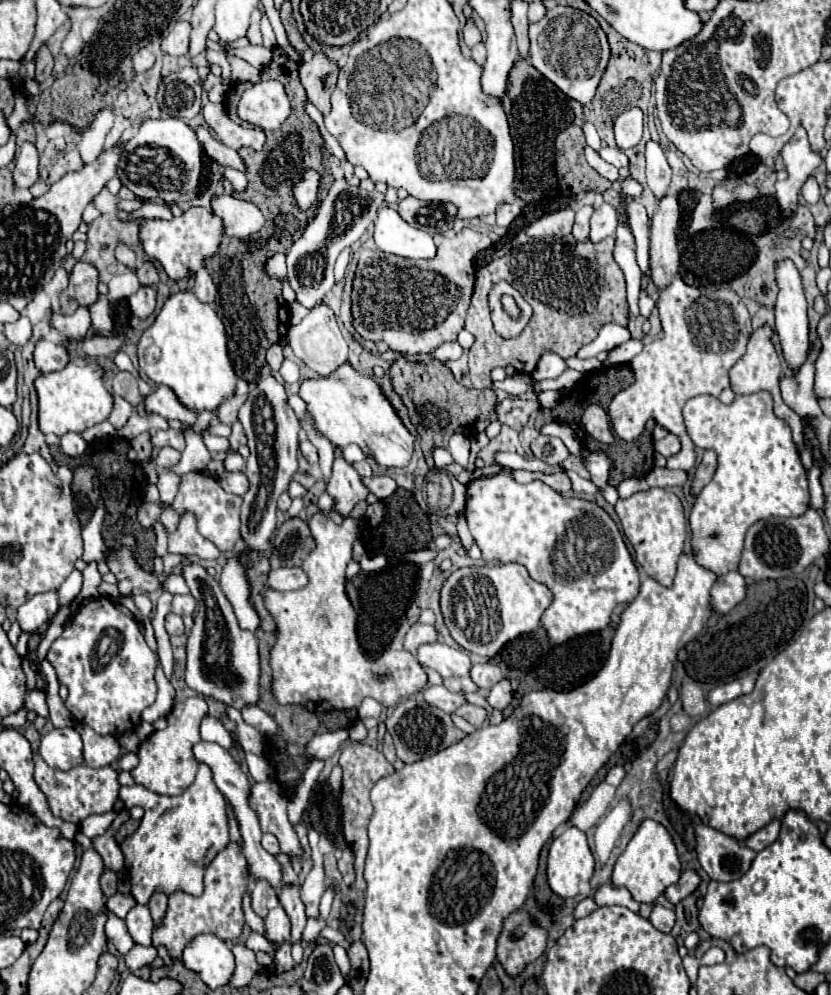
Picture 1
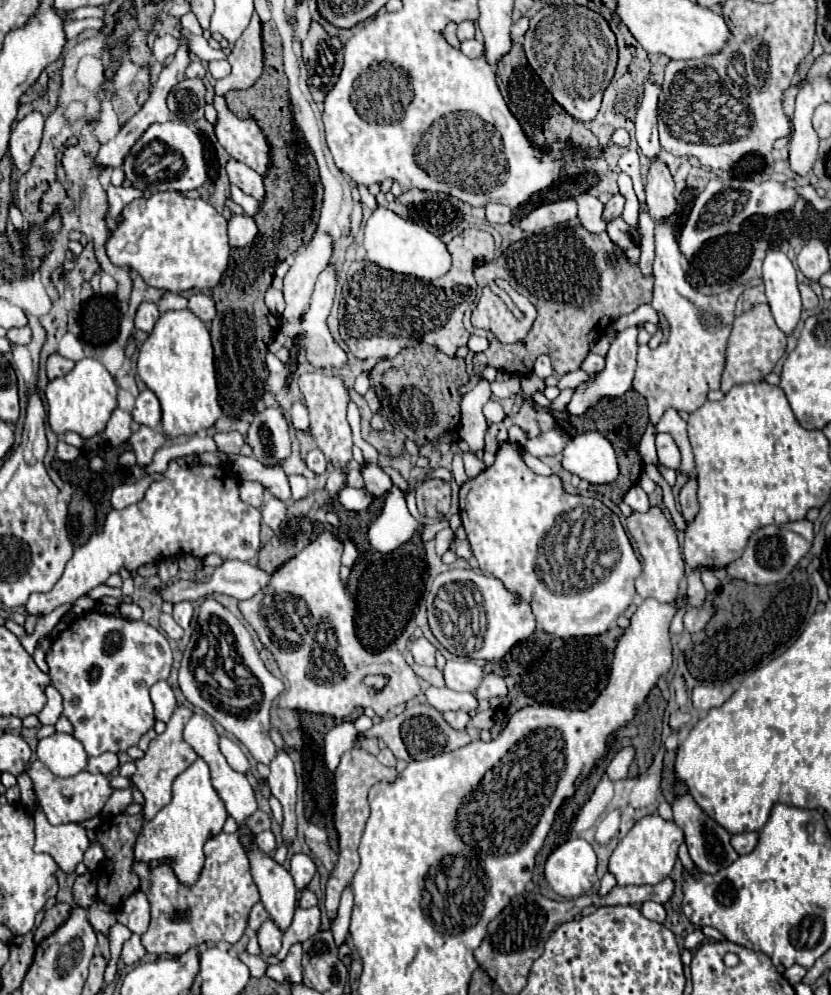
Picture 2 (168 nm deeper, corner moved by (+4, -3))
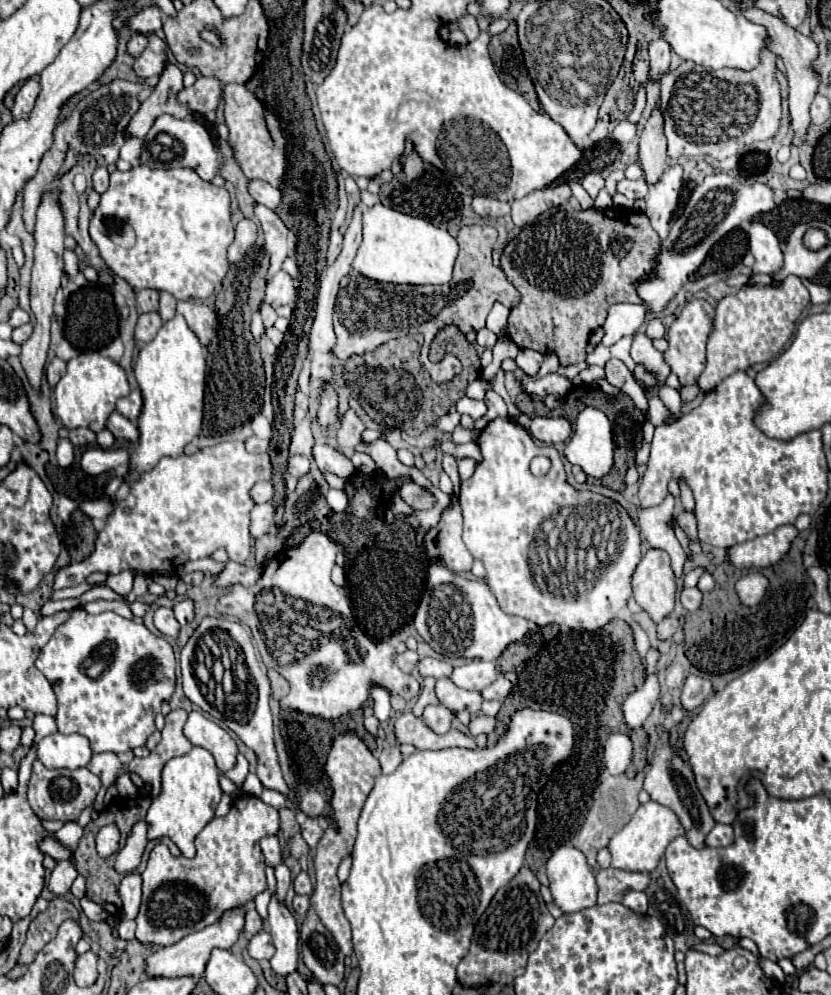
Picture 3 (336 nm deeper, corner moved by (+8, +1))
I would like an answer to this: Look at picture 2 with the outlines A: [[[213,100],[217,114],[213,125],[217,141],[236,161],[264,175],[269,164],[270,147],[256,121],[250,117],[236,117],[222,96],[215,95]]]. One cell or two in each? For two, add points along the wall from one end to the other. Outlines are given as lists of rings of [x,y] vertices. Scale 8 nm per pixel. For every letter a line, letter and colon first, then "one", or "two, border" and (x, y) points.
A: one

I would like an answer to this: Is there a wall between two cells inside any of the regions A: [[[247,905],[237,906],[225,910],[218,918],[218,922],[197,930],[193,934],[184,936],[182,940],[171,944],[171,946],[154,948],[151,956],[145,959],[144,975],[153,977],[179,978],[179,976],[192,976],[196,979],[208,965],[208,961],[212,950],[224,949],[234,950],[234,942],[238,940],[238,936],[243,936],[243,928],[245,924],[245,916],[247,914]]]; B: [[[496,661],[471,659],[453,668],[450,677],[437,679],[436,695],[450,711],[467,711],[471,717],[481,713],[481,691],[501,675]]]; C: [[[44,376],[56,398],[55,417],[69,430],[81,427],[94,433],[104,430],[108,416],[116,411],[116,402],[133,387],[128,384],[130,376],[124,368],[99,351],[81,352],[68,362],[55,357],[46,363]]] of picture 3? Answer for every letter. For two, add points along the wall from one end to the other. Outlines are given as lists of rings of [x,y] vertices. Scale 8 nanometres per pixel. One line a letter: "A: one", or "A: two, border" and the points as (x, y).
A: one
B: two, border (449, 678), (459, 687), (480, 691)
C: two, border (67, 362), (64, 373), (52, 388)

